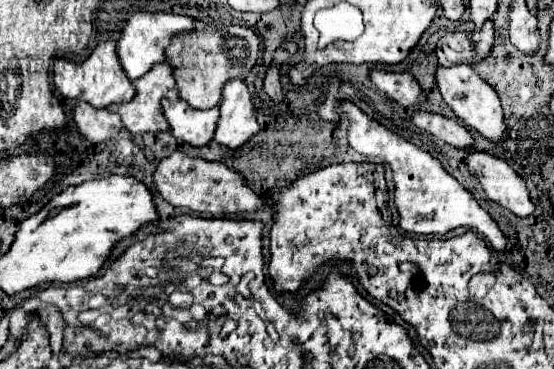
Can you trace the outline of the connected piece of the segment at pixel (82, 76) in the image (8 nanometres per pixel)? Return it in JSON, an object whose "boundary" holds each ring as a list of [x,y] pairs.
{"boundary":[[[113,41],[99,43],[91,51],[91,55],[81,63],[67,61],[67,59],[57,59],[53,71],[55,71],[53,85],[63,97],[87,101],[93,107],[107,107],[109,103],[127,103],[135,95],[135,89],[133,89],[131,81],[123,75],[123,67],[119,65]]]}

